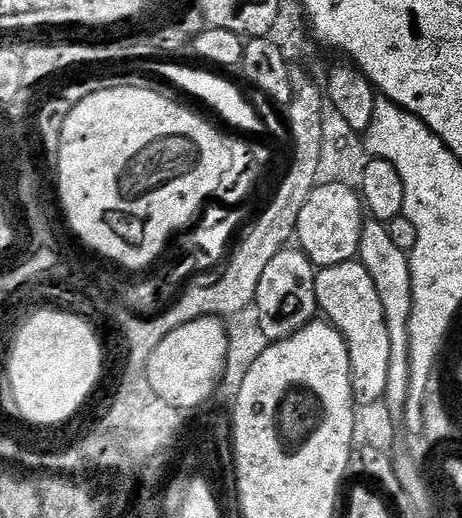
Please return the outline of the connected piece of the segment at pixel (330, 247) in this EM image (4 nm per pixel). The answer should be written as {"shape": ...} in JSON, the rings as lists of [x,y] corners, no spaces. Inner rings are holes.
{"shape":[[[340,181],[320,183],[312,190],[310,199],[306,199],[302,215],[298,215],[295,240],[317,267],[346,263],[359,254],[365,224],[366,210],[353,186],[343,185]]]}

